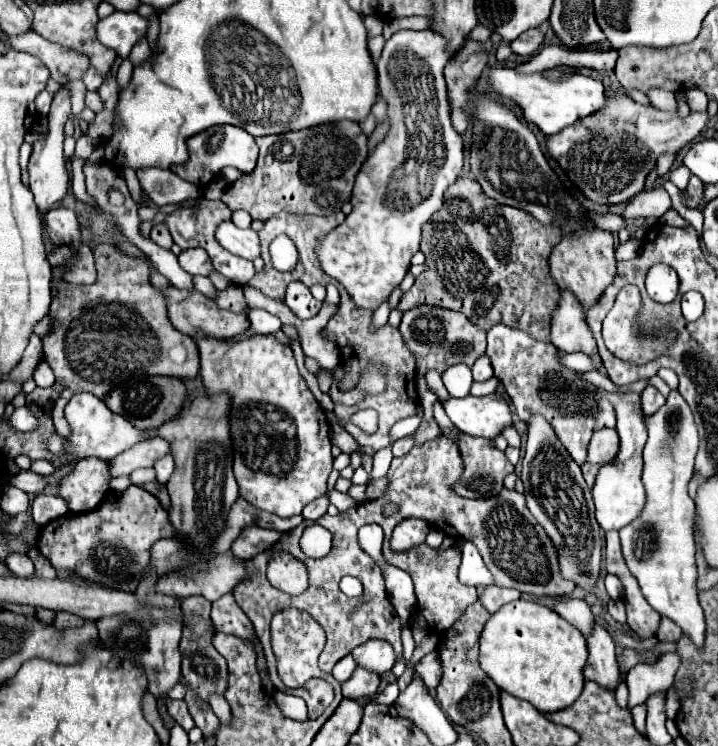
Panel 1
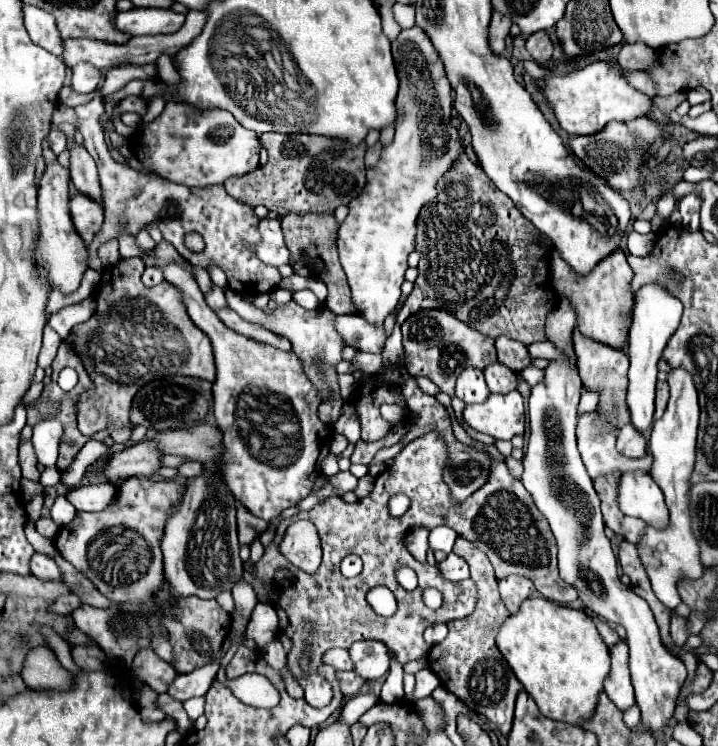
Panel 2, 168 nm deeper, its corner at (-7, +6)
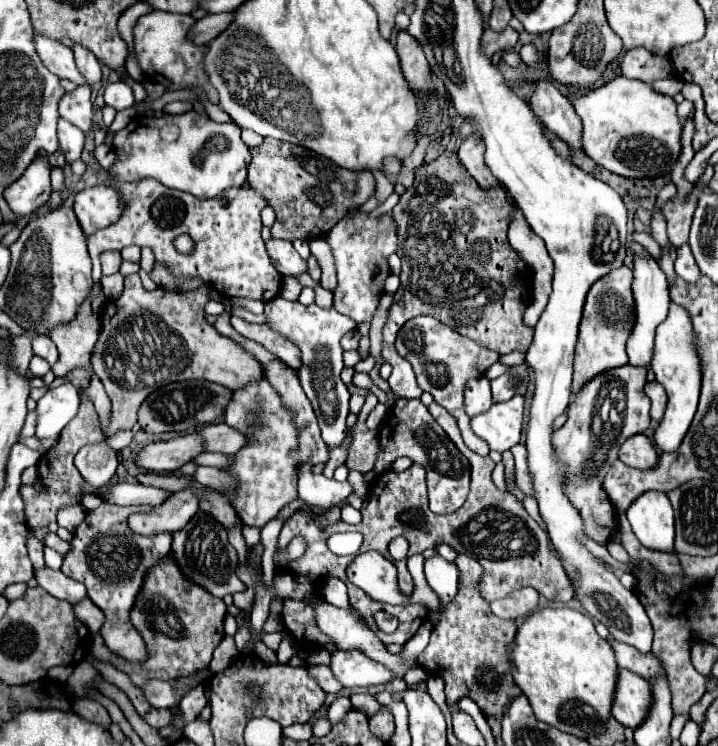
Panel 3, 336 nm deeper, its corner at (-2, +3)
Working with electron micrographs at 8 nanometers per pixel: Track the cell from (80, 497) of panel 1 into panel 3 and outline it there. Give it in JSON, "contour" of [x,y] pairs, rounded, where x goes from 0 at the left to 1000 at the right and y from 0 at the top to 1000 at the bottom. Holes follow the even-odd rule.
{"contour":[[[270,580],[234,591],[212,591],[195,602],[187,621],[209,634],[240,634],[276,607],[281,607],[281,597],[279,586]]]}

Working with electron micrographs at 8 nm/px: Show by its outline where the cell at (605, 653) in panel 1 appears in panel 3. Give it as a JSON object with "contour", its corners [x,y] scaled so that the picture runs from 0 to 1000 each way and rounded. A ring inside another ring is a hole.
{"contour":[[[864,894],[852,945],[855,964],[869,975],[886,977],[894,961],[900,961],[900,945],[905,945],[905,918],[900,918],[900,910]]]}

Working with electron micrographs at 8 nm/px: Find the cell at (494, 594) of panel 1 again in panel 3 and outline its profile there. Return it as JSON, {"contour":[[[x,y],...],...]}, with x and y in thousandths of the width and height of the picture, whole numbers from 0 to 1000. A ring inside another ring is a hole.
{"contour":[[[730,787],[730,790],[721,790],[716,795],[710,795],[708,800],[702,803],[694,803],[685,808],[685,822],[691,827],[699,827],[699,830],[730,830],[733,824],[744,822],[749,816],[749,792],[741,790],[741,787]]]}

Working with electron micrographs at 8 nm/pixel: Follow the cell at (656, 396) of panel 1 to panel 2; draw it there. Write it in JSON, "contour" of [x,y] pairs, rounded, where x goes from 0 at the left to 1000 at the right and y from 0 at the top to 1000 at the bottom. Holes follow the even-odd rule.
{"contour":[[[915,512],[915,534],[912,534],[912,563],[918,563],[926,552],[932,536],[932,517],[929,512]]]}

